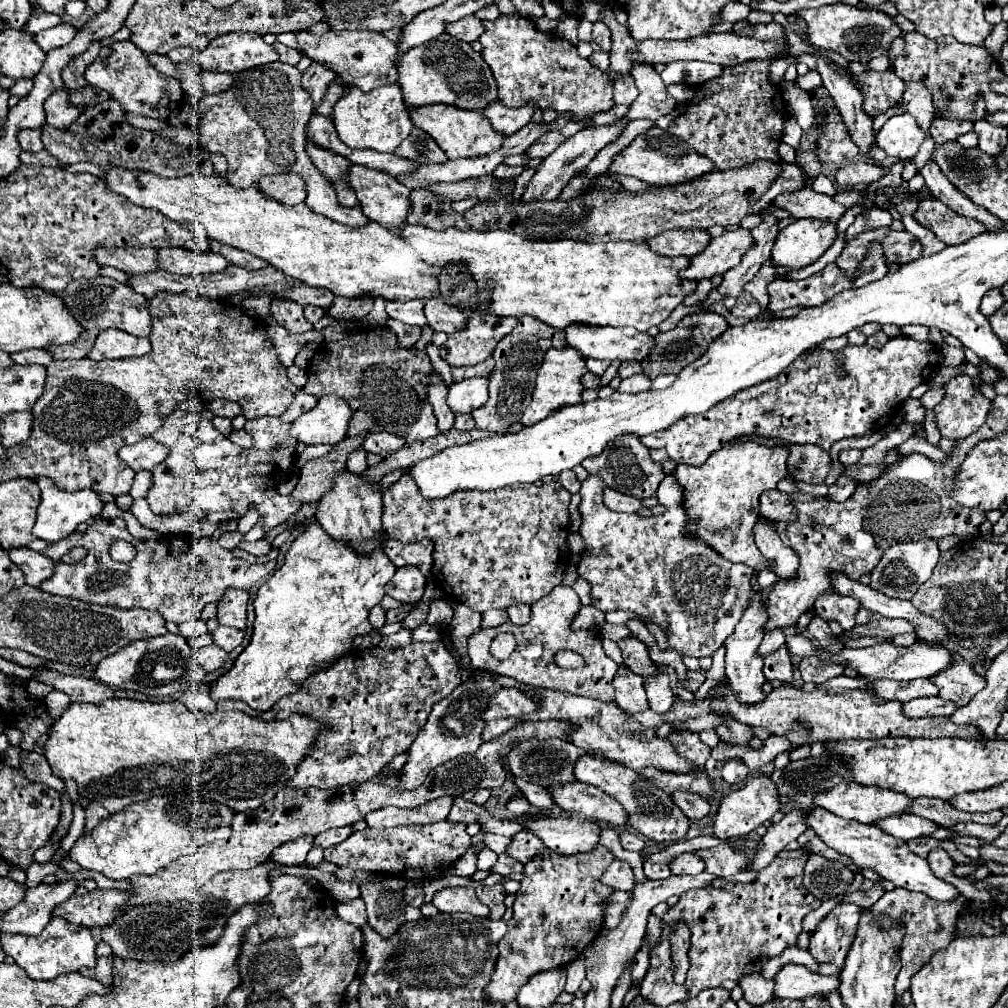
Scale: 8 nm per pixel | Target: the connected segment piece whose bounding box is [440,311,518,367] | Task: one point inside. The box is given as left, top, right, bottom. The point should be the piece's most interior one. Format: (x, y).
(476, 343)

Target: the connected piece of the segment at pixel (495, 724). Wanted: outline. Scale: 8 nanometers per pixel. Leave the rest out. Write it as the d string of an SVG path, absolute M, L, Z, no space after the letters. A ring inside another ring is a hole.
M494 719L494 721L488 721L486 727L484 727L484 733L482 733L484 741L492 741L492 739L504 735L514 725L516 725L516 719Z

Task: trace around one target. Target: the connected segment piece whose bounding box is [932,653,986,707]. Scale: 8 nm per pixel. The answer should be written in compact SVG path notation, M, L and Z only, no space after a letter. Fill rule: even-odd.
M952 653L954 663L950 669L932 677L936 687L940 689L940 697L946 701L954 701L958 707L970 703L974 693L986 687L986 679L978 677L972 665L968 665L958 653Z

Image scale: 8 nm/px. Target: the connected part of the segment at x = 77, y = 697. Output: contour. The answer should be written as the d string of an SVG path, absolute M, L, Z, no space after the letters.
M44 671L44 673L36 673L36 679L42 683L50 683L54 685L54 689L64 691L70 695L70 699L74 703L92 703L92 705L100 705L106 699L116 697L116 691L108 685L102 685L94 679L84 679L84 677L66 677L58 671Z

